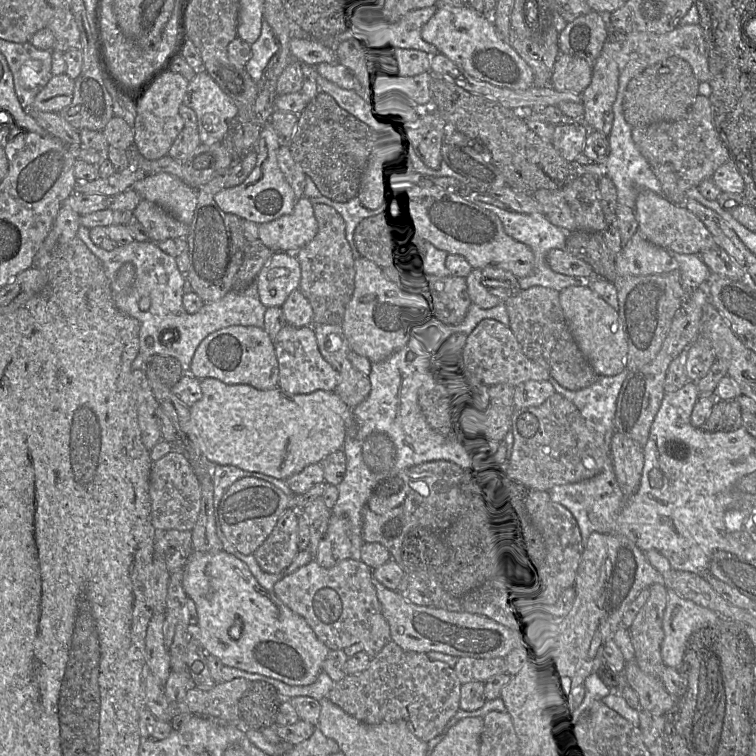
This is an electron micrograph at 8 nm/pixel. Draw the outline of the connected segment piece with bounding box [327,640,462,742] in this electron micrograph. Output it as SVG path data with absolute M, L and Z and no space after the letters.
M391 640L378 655L371 659L364 671L346 675L335 682L327 698L346 713L366 724L378 725L404 720L417 738L427 742L446 731L448 722L460 709L461 686L461 681L450 665L430 659L427 653L405 651Z

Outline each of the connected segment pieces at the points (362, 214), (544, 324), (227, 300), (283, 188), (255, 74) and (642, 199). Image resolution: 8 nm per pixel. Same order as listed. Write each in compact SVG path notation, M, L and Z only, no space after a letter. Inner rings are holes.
M325 196L318 198L309 198L313 205L325 204L334 208L343 218L346 225L345 235L355 259L359 259L359 255L354 243L354 231L357 225L364 219L380 216L385 214L384 211L368 210L359 201L353 198L346 203L338 203Z
M534 286L520 290L501 302L507 310L509 328L519 342L524 355L536 363L544 363L551 378L569 390L579 390L593 384L599 375L581 353L574 341L559 302L559 292Z
M80 226L77 236L100 260L107 278L112 282L118 270L125 264L135 266L136 277L133 285L123 292L113 292L115 306L121 312L140 322L140 349L132 367L144 366L151 356L170 356L179 361L184 374L190 374L194 354L210 334L231 326L257 327L264 329L266 307L261 303L255 282L242 290L233 290L222 300L204 303L199 312L188 314L183 307L185 276L179 271L176 259L163 252L154 242L133 241L105 251L90 238L90 230Z
M270 121L261 130L259 140L252 149L257 153L257 161L250 175L242 184L226 187L215 195L215 203L222 211L257 225L272 222L292 213L298 199L278 166L277 152L280 146L278 135Z
M262 21L262 31L259 39L251 45L252 57L245 65L245 71L256 85L260 82L270 60L277 54L279 47L274 32L269 23Z
M649 189L639 192L633 211L638 233L648 242L670 253L699 255L704 250L718 247L713 235L695 214L684 205L675 205Z

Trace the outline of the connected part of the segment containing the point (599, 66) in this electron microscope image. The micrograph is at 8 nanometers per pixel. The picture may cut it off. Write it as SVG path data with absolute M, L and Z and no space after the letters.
M602 54L592 63L592 78L589 86L581 93L581 104L584 108L582 120L590 131L598 131L607 136L613 124L613 104L617 97L620 70L611 58Z

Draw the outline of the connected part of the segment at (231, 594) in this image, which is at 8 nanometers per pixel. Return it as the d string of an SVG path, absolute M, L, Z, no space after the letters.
M223 550L217 552L193 551L183 568L183 589L187 597L193 600L196 605L198 622L195 627L192 628L193 634L199 640L204 651L208 655L216 657L223 665L275 678L291 686L310 685L316 680L318 674L322 671L322 663L326 659L330 649L318 639L303 617L294 613L291 609L284 605L272 592L264 590L250 572L247 565L235 556L228 554Z

